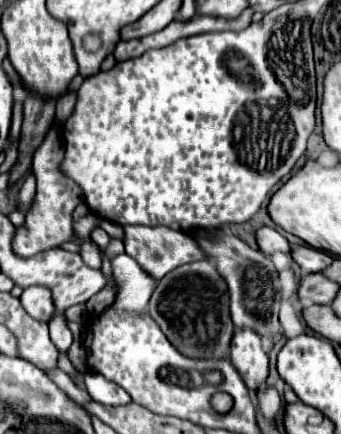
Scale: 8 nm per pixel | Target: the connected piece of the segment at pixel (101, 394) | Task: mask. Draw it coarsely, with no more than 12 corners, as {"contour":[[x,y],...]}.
{"contour":[[94,371],[86,373],[84,385],[90,397],[116,407],[132,401],[116,383],[108,383]]}

